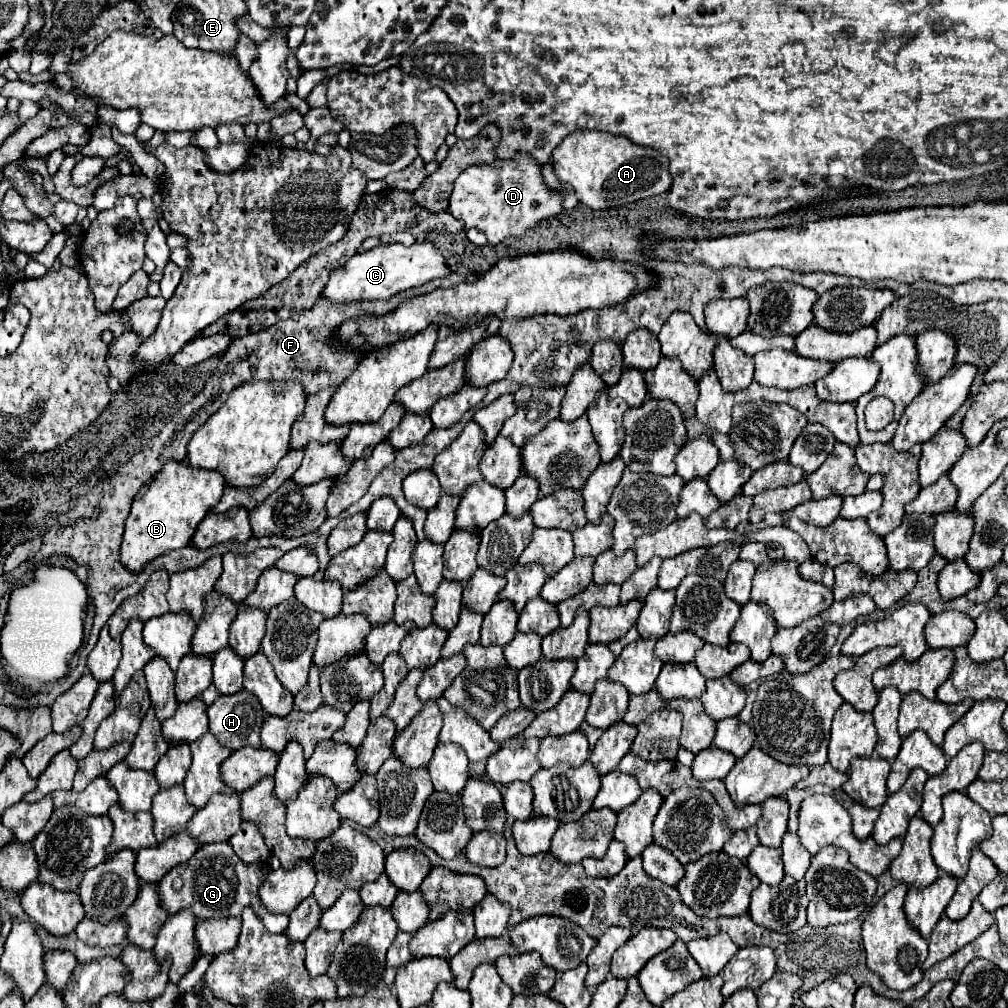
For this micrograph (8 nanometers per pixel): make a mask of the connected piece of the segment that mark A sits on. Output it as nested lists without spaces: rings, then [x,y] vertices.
[[[581,130],[565,136],[553,150],[551,164],[559,182],[569,184],[579,202],[591,210],[625,206],[663,194],[673,182],[667,170],[669,160],[657,150],[641,148],[623,136],[613,136],[607,132]]]

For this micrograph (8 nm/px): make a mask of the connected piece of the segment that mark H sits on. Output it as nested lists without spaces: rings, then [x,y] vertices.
[[[241,690],[233,696],[219,696],[209,708],[209,732],[229,750],[245,746],[261,748],[259,728],[263,724],[263,708],[259,700]]]

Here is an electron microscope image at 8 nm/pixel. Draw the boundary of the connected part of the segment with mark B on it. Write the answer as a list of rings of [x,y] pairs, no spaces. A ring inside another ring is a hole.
[[[169,462],[161,468],[161,472],[157,472],[157,476],[145,484],[133,498],[131,504],[131,512],[125,520],[125,534],[123,534],[123,544],[121,544],[121,564],[133,572],[139,574],[153,558],[167,554],[169,550],[179,550],[183,546],[187,546],[191,542],[191,536],[195,534],[197,524],[205,518],[205,514],[219,502],[221,494],[223,494],[225,482],[221,478],[221,474],[213,472],[213,470],[203,470],[203,468],[193,468],[185,462]]]

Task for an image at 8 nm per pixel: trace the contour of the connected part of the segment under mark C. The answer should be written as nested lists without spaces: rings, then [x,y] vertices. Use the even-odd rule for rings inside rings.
[[[415,242],[413,246],[403,244],[387,244],[375,246],[369,252],[359,252],[347,260],[343,268],[331,272],[329,282],[323,290],[323,296],[335,302],[351,302],[351,300],[387,300],[397,292],[403,292],[413,286],[423,286],[433,278],[443,278],[451,274],[445,256],[433,246],[433,242]]]

